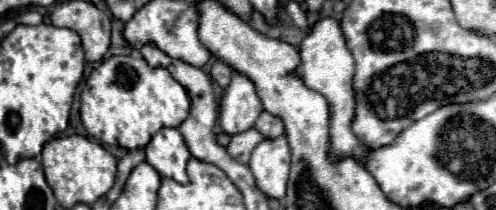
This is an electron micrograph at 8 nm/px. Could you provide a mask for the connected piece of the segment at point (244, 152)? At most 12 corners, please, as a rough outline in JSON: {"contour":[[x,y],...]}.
{"contour":[[257,129],[231,137],[227,151],[239,163],[249,163],[261,141]]}

